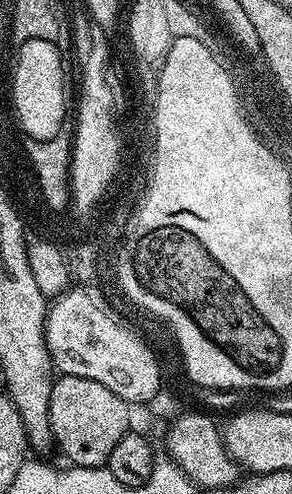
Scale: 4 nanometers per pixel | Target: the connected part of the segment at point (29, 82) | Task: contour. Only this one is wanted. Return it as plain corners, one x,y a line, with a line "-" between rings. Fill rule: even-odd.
57,41
30,42
30,47
23,50
24,58
19,60
16,70
16,108
21,112
25,130
32,136
51,137
60,133
60,128
67,122
62,119
62,95
68,90
66,70
62,67
62,54
58,51

